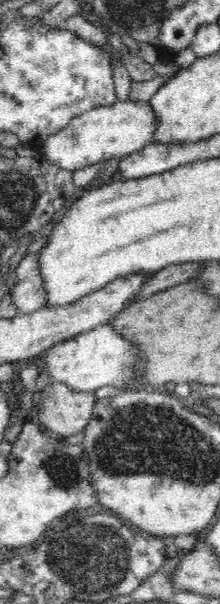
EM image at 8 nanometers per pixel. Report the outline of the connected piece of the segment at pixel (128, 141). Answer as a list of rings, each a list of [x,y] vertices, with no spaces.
[[[117,101],[113,106],[93,108],[87,112],[73,116],[61,130],[53,132],[43,140],[42,146],[37,148],[40,156],[47,158],[73,172],[101,160],[119,159],[125,154],[137,152],[153,140],[155,132],[155,115],[147,102]]]

